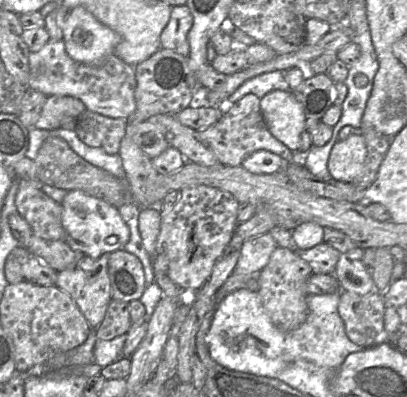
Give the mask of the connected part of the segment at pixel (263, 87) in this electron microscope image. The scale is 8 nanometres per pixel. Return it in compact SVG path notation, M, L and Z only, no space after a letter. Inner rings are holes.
M273 71L255 76L244 82L233 94L227 99L227 105L233 105L247 94L254 94L260 99L271 91L292 92L287 83L284 71Z

